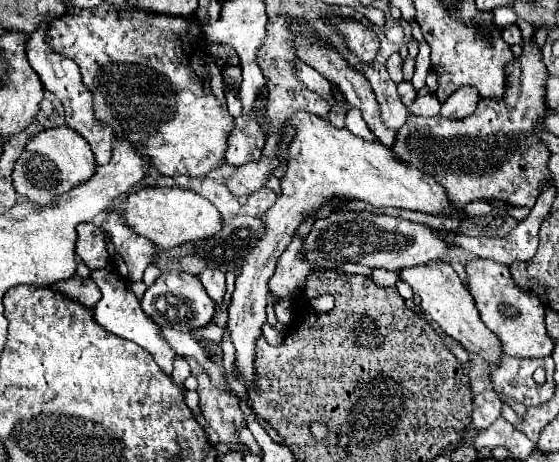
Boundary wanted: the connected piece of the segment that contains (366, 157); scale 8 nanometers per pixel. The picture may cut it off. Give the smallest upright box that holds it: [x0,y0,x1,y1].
[229,110,463,384]

